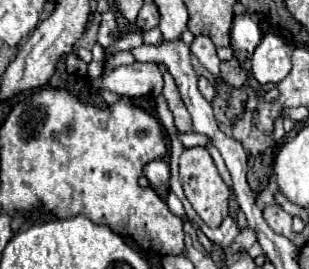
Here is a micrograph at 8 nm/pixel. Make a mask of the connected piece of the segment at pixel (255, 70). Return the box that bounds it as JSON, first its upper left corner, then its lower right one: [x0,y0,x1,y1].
[252,35,292,83]

